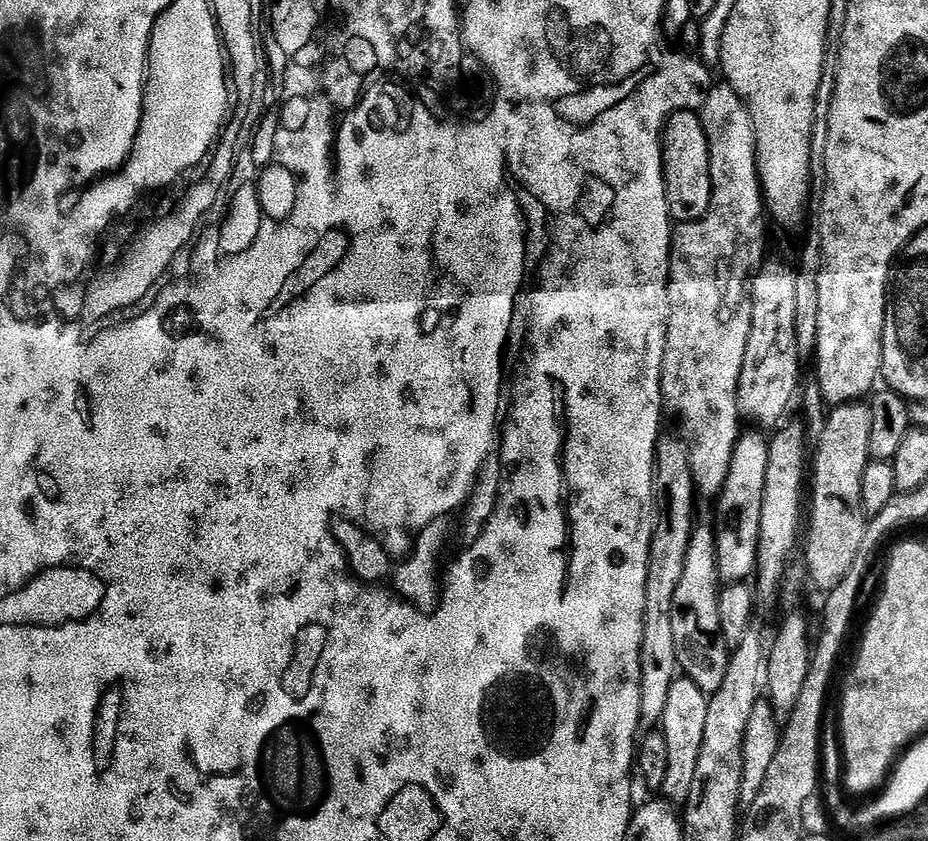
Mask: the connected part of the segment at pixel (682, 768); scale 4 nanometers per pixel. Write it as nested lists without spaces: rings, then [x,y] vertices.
[[[678,678],[670,688],[670,698],[664,711],[662,731],[666,738],[668,765],[666,778],[660,789],[661,795],[667,801],[687,801],[694,782],[694,770],[698,770],[698,754],[702,750],[702,738],[706,734],[706,710],[709,697],[694,681]]]

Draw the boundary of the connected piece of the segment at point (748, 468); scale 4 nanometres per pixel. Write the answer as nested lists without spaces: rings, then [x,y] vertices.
[[[745,431],[737,439],[728,477],[718,497],[720,509],[716,512],[716,524],[714,523],[716,575],[725,585],[747,581],[756,570],[758,538],[762,526],[762,494],[766,490],[769,441],[763,431],[752,431],[756,432]]]

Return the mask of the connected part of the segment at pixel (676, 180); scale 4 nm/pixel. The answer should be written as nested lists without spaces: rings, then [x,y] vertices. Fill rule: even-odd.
[[[695,111],[676,112],[669,116],[662,137],[664,149],[664,185],[668,188],[668,209],[673,221],[689,224],[708,213],[712,197],[710,146],[706,130]]]

